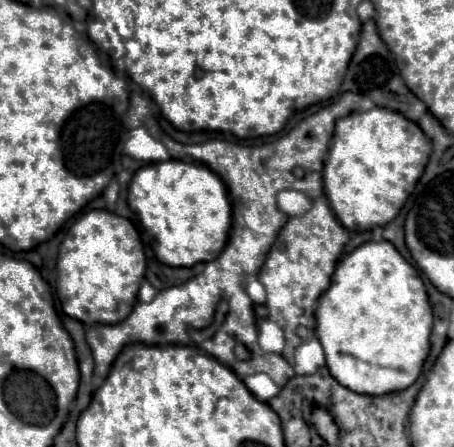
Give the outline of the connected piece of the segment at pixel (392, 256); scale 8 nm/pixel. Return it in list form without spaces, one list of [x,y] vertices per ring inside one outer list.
[[[387,240],[365,242],[339,260],[335,274],[331,276],[329,290],[325,290],[319,298],[315,322],[315,334],[325,350],[331,376],[341,386],[347,386],[357,394],[379,396],[405,390],[419,378],[423,362],[431,350],[429,334],[433,328],[433,310],[425,284],[419,272]]]

